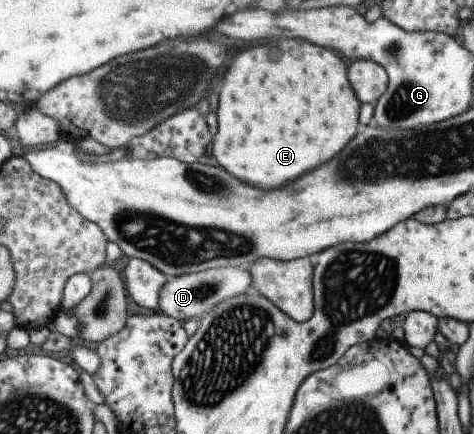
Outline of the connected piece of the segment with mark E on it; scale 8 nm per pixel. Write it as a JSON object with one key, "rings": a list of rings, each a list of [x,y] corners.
{"rings":[[[298,39],[268,41],[266,45],[256,45],[238,53],[232,57],[220,85],[215,111],[217,130],[211,136],[207,159],[212,159],[238,181],[262,191],[280,189],[302,173],[326,163],[356,135],[359,122],[361,103],[352,93],[346,75],[346,67],[338,53]]]}

